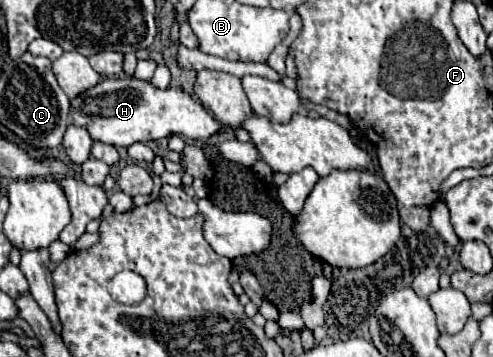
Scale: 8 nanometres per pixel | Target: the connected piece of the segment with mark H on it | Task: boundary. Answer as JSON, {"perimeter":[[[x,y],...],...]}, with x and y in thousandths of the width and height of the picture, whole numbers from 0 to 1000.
{"perimeter":[[[274,218],[209,224],[185,252],[152,269],[144,280],[144,347],[168,353],[193,398],[225,403],[233,415],[258,415],[270,398],[327,392],[347,375],[371,375],[391,392],[412,392],[452,359],[436,336],[436,325],[420,303],[412,303],[404,280],[391,280],[375,252],[323,252],[310,235]]]}

